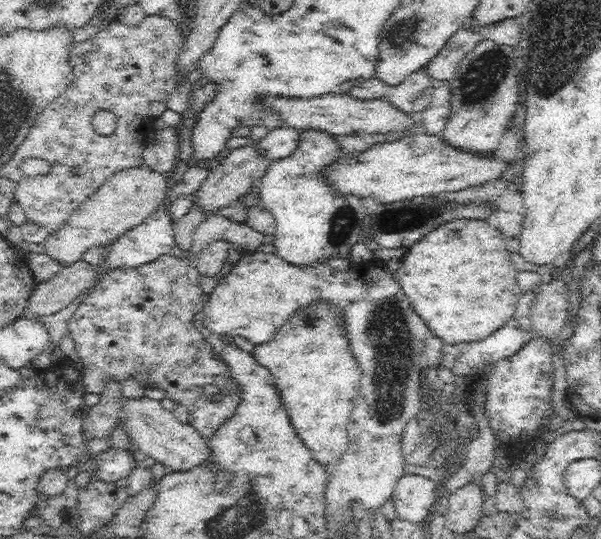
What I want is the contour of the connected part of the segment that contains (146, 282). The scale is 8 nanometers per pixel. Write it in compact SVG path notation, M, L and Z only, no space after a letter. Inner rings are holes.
M191 251L190 254L186 258L177 258L166 253L138 268L118 268L103 274L92 292L66 322L66 335L72 337L76 352L83 362L84 378L81 381L84 380L84 392L98 394L107 377L122 381L134 376L142 385L159 387L167 392L170 399L185 405L191 417L189 424L203 439L207 439L212 438L218 424L222 424L222 420L226 420L234 412L238 394L229 366L223 359L214 359L211 346L192 324L193 315L202 309L202 296L205 293L200 289L201 276L194 264L196 256ZM209 383L216 384L224 392L220 402L203 397L203 387Z

